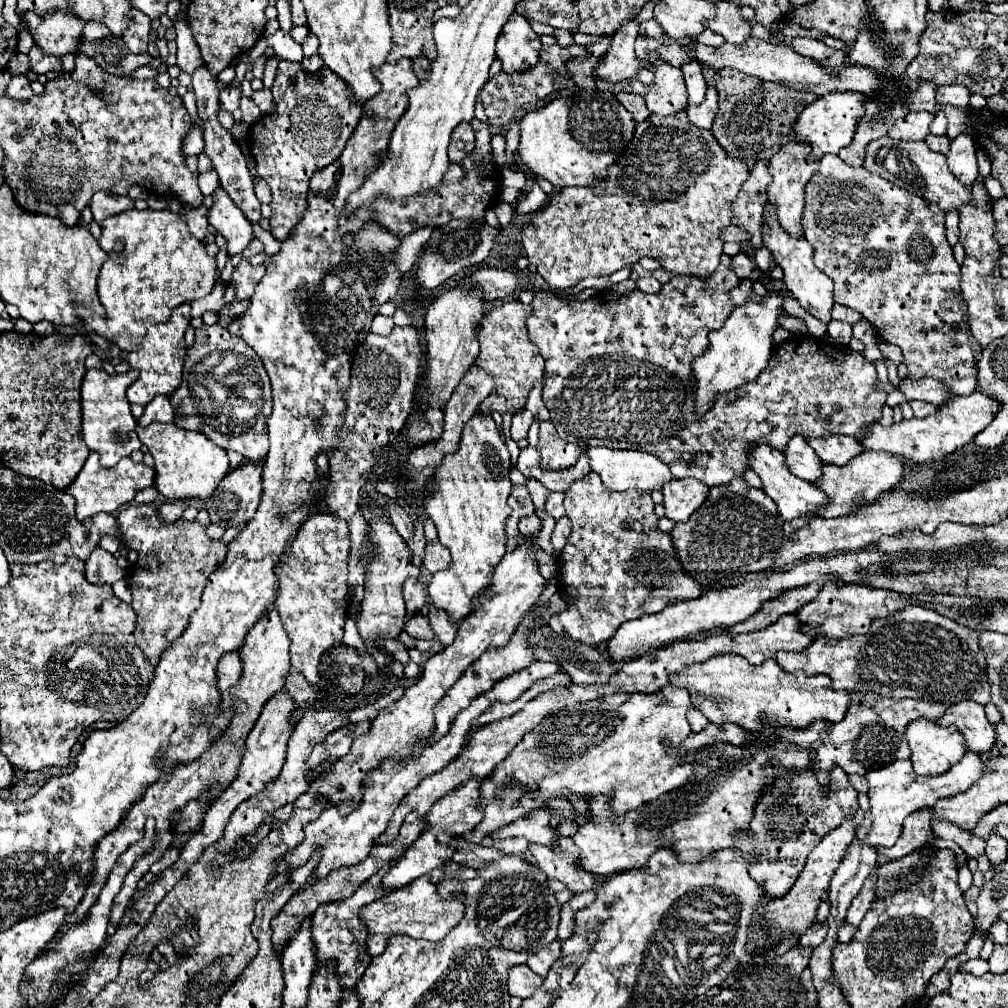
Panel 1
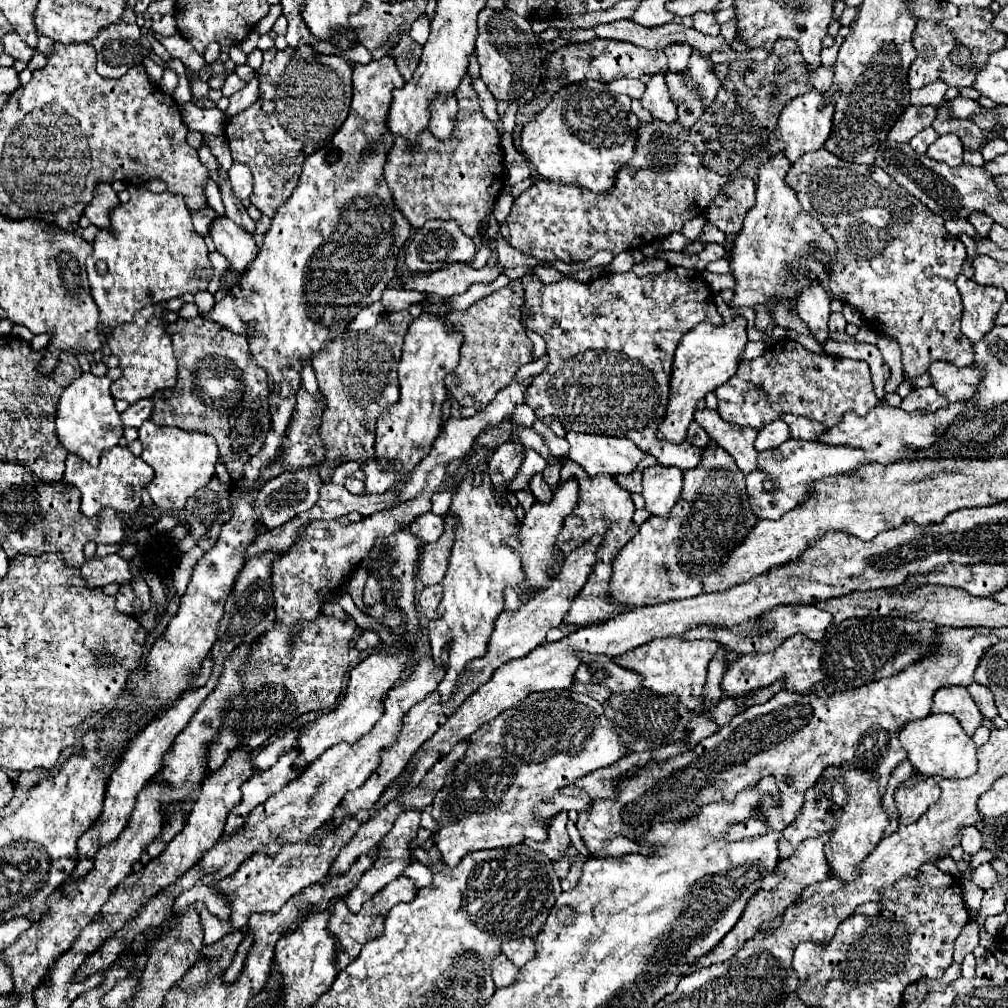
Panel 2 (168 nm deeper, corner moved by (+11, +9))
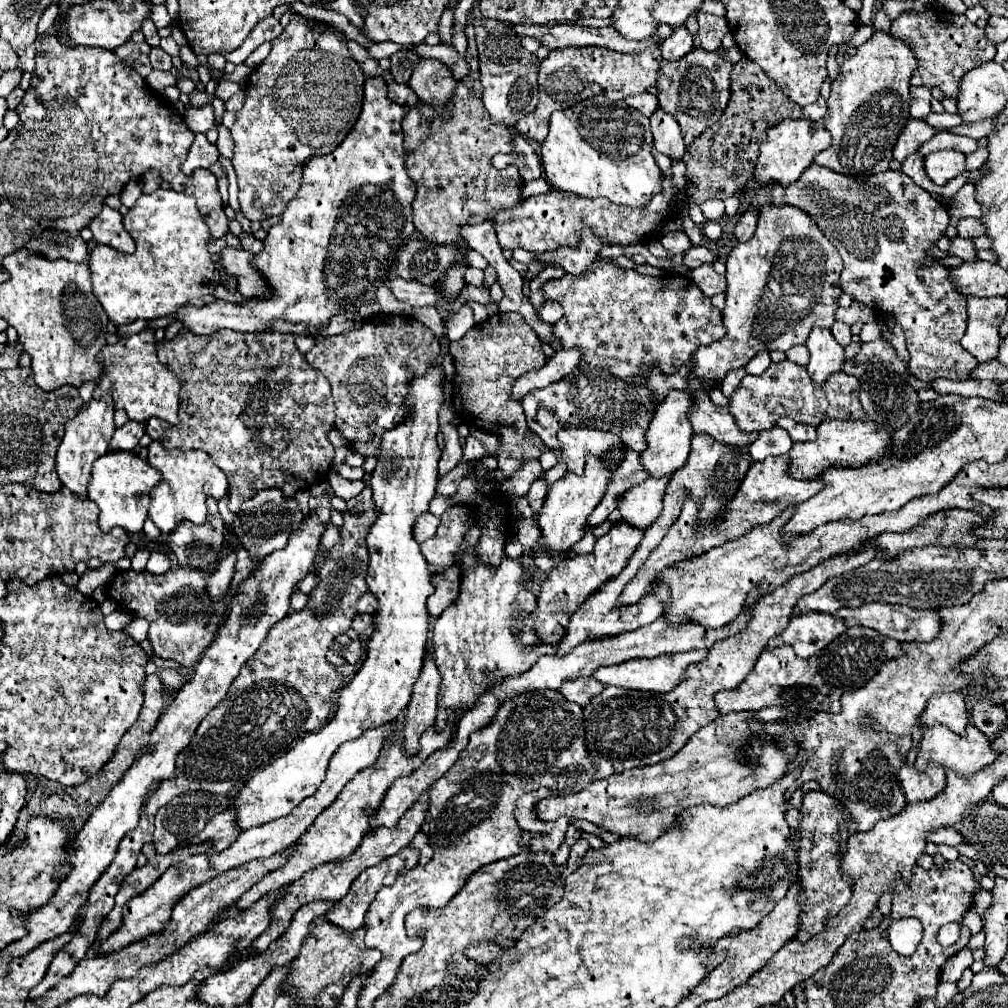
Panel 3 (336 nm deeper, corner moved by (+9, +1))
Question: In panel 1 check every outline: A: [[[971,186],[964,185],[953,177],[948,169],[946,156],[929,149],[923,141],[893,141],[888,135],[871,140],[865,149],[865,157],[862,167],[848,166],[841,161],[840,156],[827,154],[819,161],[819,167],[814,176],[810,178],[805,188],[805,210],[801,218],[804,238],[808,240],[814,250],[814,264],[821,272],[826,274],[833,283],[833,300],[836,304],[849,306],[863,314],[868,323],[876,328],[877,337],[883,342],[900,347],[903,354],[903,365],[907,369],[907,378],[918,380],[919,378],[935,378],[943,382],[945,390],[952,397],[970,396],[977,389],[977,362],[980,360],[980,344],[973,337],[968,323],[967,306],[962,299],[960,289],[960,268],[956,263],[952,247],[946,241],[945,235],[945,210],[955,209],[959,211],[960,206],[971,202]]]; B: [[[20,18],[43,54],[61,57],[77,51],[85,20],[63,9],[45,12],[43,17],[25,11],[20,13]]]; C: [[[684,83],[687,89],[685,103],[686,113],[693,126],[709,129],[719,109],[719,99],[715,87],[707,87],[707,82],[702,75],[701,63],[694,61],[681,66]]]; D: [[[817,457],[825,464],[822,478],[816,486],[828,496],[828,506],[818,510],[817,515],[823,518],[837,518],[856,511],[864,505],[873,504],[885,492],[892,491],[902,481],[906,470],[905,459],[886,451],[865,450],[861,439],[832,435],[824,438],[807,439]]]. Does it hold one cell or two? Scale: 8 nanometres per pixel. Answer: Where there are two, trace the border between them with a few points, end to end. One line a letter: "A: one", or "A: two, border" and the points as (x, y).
A: two, border (862, 167), (871, 173), (877, 173), (899, 187), (903, 187), (935, 202), (944, 211)
B: one
C: two, border (707, 87), (699, 104), (686, 108)
D: two, border (865, 450), (842, 465), (825, 464)

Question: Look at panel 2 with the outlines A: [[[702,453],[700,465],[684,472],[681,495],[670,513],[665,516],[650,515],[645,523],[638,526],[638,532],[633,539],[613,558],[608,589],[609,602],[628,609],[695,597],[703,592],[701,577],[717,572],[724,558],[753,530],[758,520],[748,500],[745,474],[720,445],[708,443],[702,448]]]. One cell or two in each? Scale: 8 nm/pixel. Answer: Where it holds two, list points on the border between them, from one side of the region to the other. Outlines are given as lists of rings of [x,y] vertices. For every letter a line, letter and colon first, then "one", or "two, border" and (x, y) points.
A: one

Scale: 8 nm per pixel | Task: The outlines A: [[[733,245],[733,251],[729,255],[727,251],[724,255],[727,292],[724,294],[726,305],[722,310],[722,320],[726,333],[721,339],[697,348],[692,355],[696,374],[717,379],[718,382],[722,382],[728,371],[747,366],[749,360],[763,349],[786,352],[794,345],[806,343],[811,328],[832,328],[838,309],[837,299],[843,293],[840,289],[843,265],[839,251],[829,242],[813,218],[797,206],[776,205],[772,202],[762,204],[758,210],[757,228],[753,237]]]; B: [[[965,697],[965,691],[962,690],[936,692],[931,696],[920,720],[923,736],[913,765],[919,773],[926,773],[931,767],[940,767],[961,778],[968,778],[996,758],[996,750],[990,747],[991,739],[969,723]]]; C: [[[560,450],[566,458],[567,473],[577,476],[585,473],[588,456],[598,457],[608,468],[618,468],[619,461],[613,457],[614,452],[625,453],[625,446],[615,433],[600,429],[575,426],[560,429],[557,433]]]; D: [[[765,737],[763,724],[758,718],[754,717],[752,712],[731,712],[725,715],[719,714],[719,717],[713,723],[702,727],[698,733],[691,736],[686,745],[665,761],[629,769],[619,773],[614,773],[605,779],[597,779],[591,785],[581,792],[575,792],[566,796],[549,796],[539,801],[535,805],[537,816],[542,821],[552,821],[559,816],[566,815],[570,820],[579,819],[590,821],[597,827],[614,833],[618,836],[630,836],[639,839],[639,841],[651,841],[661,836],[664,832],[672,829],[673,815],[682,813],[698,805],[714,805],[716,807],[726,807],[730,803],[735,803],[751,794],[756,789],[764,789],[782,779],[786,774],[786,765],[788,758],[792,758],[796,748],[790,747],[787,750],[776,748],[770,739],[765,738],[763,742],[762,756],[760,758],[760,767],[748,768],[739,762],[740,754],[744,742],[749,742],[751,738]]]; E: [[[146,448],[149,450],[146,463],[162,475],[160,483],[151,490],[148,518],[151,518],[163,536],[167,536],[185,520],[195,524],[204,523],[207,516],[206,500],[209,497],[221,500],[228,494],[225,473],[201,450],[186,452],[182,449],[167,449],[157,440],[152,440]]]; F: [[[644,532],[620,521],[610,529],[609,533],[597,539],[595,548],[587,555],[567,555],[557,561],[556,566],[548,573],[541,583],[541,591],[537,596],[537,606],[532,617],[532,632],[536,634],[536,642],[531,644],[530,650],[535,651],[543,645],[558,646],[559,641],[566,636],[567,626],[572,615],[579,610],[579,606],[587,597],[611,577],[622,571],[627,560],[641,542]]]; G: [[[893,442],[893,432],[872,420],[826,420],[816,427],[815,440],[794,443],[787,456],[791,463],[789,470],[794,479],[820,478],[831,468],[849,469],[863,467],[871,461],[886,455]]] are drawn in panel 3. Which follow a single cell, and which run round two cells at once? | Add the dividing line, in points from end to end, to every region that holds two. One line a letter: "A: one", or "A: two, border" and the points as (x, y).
A: one
B: two, border (970, 724), (962, 735), (942, 723), (922, 727)
C: one
D: one
E: one
F: one
G: one

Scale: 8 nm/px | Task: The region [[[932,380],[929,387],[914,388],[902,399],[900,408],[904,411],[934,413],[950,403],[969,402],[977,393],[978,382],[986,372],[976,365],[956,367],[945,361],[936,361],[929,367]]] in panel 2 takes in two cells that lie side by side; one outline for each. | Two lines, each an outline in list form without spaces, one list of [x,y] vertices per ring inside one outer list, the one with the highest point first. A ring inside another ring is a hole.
[[[936,361],[929,367],[928,374],[937,392],[950,403],[955,403],[969,402],[977,393],[978,382],[985,377],[986,372],[974,364],[956,367],[949,362]]]
[[[934,385],[929,387],[914,388],[902,399],[900,408],[904,411],[922,411],[927,413],[934,413],[940,408],[946,408],[950,404],[946,397],[942,397],[937,392],[937,388]]]

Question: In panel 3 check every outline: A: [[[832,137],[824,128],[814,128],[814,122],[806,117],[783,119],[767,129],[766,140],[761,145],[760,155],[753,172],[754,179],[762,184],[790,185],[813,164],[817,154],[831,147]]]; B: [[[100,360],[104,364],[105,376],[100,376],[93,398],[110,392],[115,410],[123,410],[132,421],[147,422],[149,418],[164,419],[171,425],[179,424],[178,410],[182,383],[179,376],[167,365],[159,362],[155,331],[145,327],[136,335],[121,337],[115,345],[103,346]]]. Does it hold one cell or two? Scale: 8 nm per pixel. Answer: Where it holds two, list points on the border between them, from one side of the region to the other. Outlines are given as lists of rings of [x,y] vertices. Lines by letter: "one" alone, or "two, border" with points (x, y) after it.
A: one
B: one

